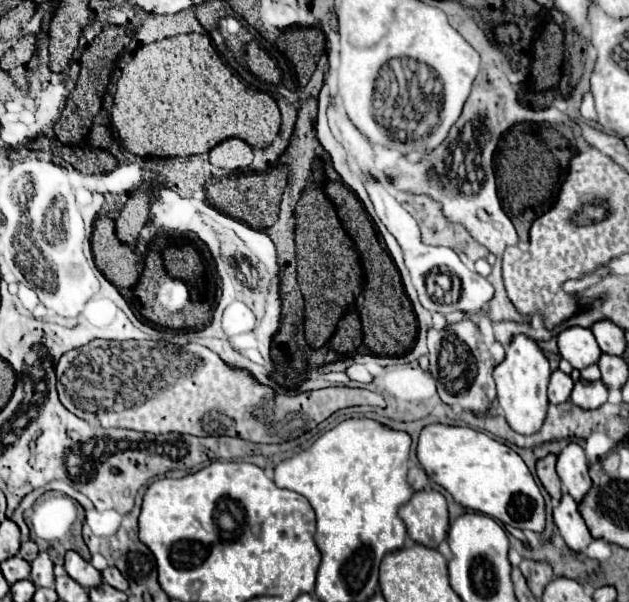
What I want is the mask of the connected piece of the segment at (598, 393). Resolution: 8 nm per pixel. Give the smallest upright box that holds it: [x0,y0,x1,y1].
[571,381,607,409]

